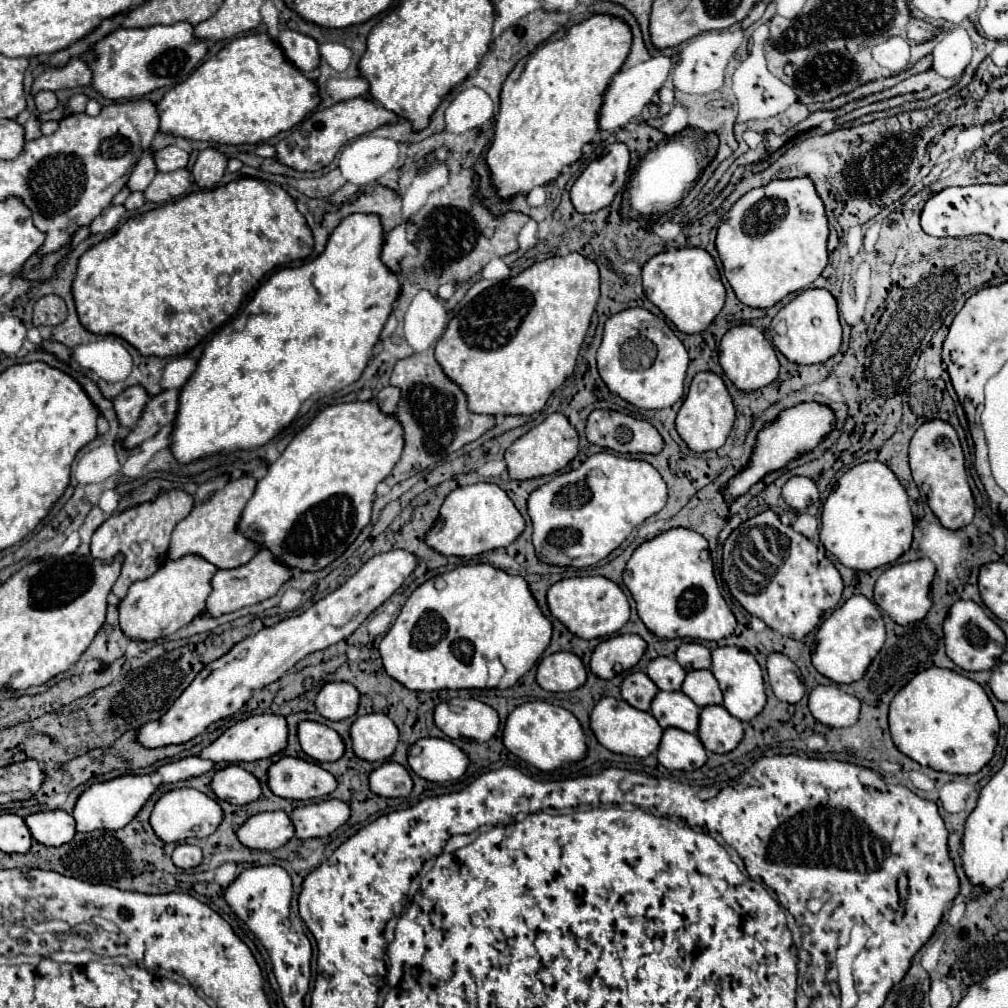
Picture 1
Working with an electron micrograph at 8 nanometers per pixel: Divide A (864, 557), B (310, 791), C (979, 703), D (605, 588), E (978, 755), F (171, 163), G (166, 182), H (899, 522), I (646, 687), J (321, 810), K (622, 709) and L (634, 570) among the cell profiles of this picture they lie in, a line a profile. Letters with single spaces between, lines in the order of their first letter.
A H
B
C E
D
F
G
I
J
K
L

